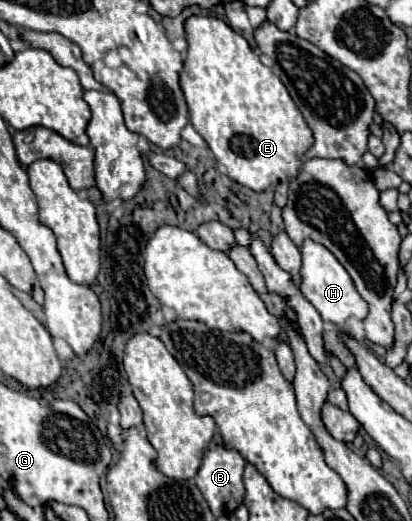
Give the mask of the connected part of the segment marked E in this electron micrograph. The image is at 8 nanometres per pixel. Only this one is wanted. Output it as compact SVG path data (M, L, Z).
M190 17L186 21L186 39L188 53L180 73L180 85L188 103L190 123L204 137L218 163L224 165L226 175L252 191L266 191L272 185L296 179L302 157L312 145L314 137L284 83L270 67L262 65L248 41L218 17Z

